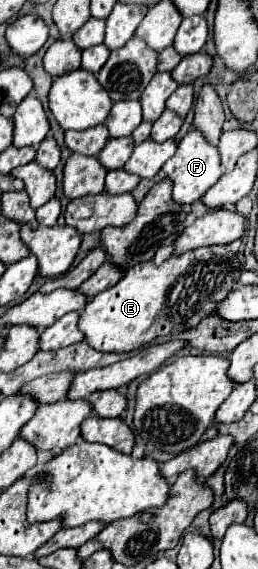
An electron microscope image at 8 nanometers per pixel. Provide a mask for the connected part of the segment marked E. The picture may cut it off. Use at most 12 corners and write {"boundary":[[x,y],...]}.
{"boundary":[[210,246],[130,268],[78,328],[130,352],[194,328],[242,256]]}

